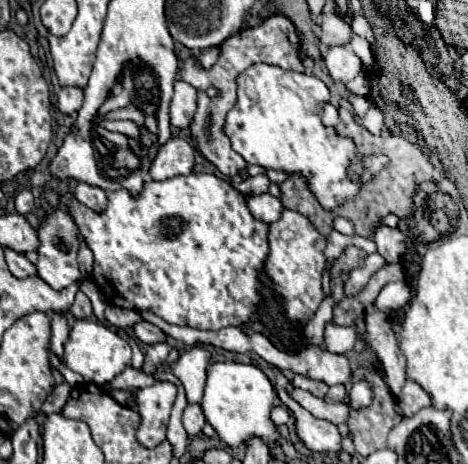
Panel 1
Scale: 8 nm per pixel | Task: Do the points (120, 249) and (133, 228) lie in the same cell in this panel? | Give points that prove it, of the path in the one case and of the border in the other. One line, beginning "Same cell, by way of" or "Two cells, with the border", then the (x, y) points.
Same cell, by way of (122, 250)

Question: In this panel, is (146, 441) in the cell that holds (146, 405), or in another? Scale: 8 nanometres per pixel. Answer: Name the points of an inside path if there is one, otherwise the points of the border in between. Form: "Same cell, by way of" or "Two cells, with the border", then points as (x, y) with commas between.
Same cell, by way of (146, 423)

